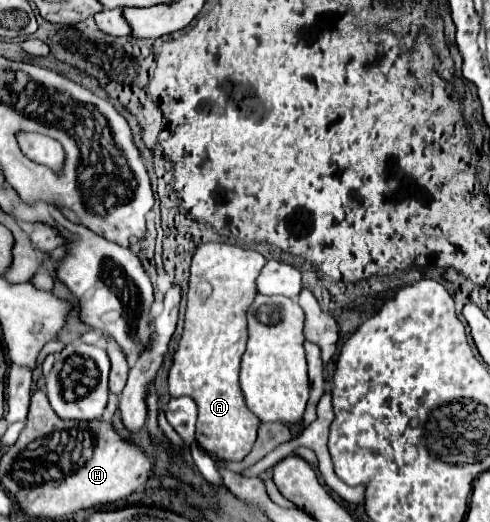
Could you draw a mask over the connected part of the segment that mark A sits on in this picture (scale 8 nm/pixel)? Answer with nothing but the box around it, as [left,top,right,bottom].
[168,241,266,461]

